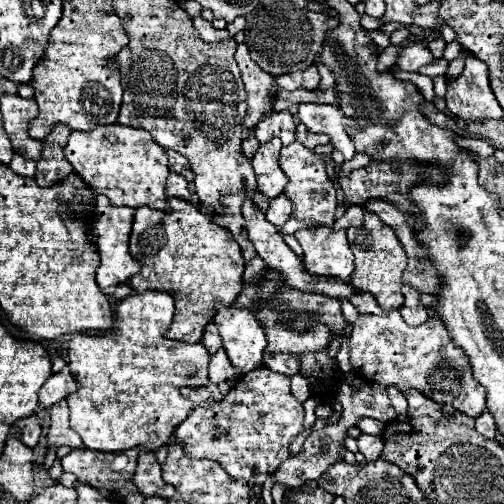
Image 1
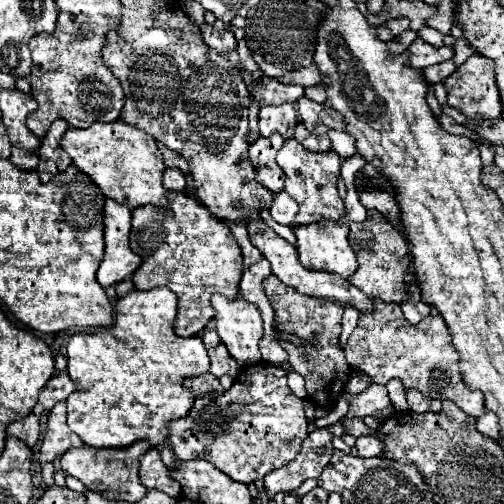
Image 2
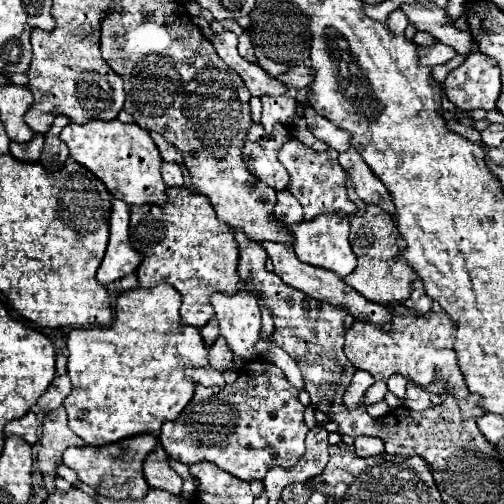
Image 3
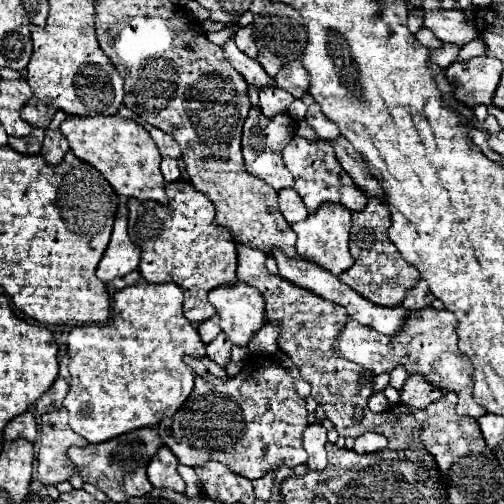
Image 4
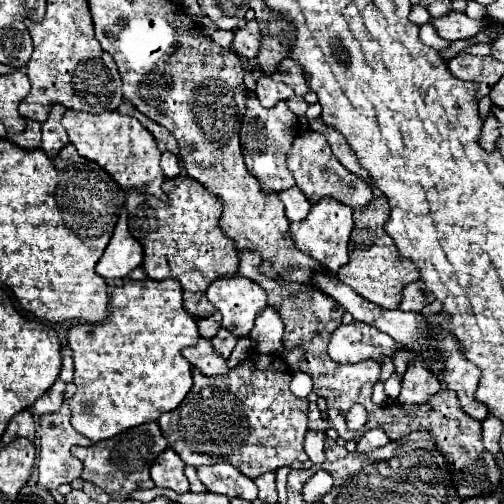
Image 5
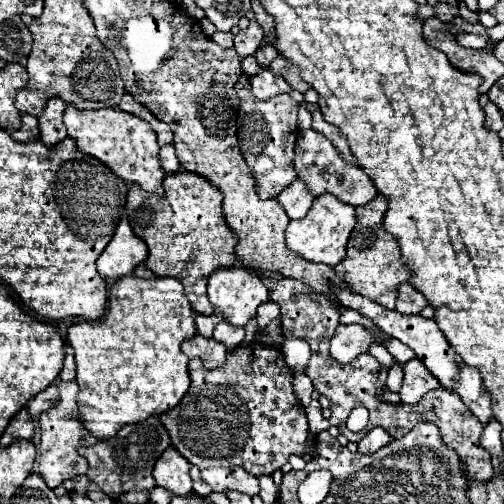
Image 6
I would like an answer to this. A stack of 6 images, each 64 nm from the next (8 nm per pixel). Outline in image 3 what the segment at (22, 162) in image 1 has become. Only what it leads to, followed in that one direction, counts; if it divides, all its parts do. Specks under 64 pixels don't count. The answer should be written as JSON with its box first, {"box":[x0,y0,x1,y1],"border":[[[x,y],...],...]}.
{"box":[10,134,44,162],"border":[[[36,134],[34,140],[28,144],[10,142],[10,154],[20,162],[38,162],[40,150],[42,150],[42,140],[44,140],[42,134]]]}

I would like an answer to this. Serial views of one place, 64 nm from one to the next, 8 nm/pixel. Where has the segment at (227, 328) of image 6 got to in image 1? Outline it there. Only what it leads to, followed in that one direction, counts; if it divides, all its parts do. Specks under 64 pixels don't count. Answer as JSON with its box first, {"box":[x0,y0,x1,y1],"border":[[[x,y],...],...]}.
{"box":[210,348,238,384],"border":[[[220,348],[220,350],[218,350],[216,354],[212,354],[212,358],[210,358],[210,382],[220,384],[220,382],[230,380],[230,378],[234,378],[234,376],[238,376],[238,372],[236,372],[236,368],[232,368],[228,356],[226,356],[224,350]]]}

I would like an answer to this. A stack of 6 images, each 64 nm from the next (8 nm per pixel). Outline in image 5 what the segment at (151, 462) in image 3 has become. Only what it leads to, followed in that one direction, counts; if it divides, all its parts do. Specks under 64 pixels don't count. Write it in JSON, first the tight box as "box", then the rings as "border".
{"box":[150,448,188,494],"border":[[[166,448],[164,454],[160,454],[152,468],[150,468],[150,478],[156,486],[164,486],[164,488],[172,488],[180,494],[188,492],[188,478],[184,476],[184,462],[180,460],[180,456],[176,456],[176,452],[172,452],[172,448]]]}

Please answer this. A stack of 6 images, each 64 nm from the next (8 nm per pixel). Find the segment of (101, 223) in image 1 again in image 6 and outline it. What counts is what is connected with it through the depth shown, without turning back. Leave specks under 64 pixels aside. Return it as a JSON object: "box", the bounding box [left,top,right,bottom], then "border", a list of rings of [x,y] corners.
{"box":[96,216,148,278],"border":[[[122,216],[110,244],[96,260],[98,272],[102,278],[122,278],[134,272],[138,264],[142,264],[148,256],[146,244],[132,232],[128,218]]]}

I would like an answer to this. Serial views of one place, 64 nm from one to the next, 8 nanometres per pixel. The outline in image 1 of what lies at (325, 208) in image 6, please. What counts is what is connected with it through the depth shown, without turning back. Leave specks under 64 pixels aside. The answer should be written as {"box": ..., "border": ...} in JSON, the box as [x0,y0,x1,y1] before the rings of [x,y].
{"box":[296,228,354,284],"border":[[[308,228],[308,230],[298,230],[296,234],[296,240],[300,242],[300,246],[304,248],[304,264],[306,264],[306,270],[312,274],[312,276],[324,276],[324,278],[338,278],[342,282],[348,284],[350,280],[350,274],[354,272],[354,254],[348,246],[348,240],[346,240],[346,230],[338,230],[334,232],[332,228]]]}

